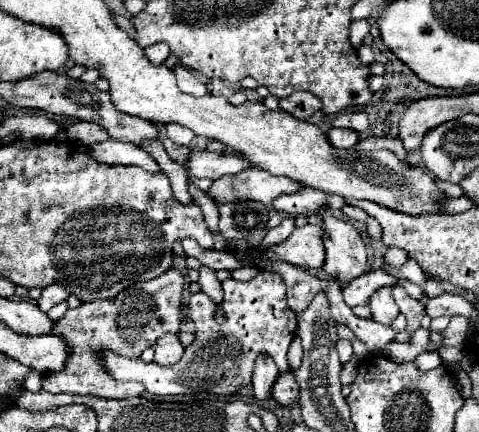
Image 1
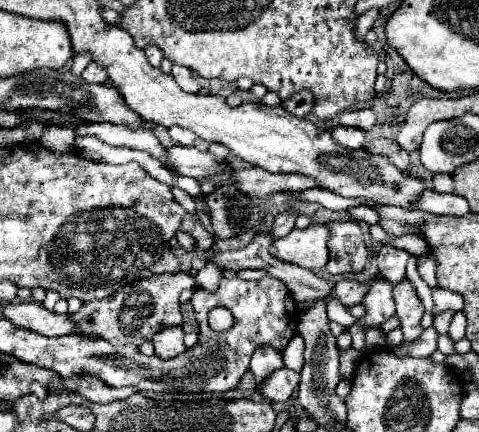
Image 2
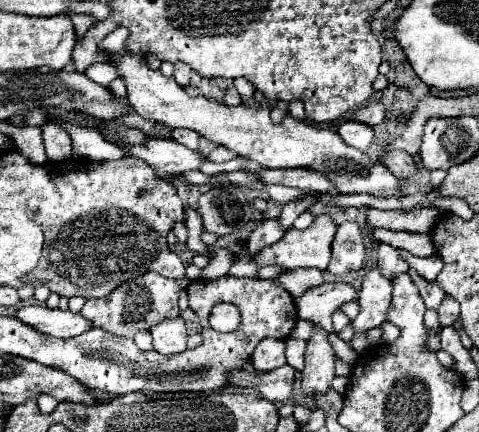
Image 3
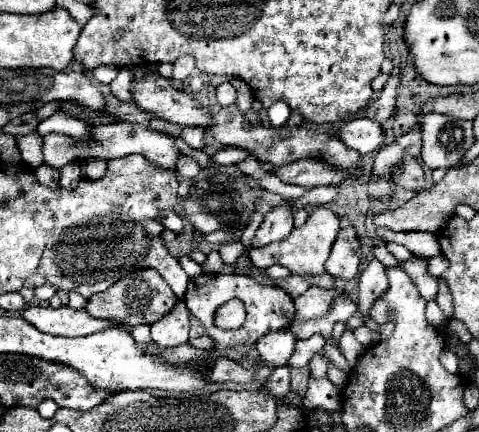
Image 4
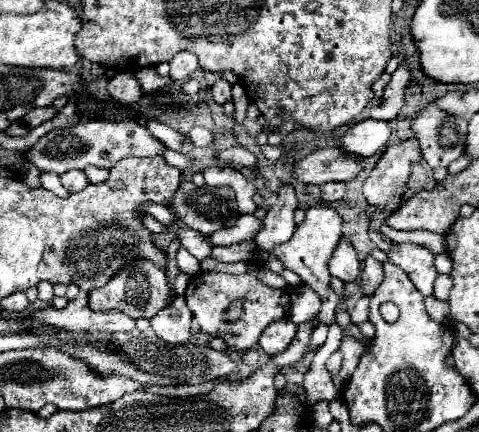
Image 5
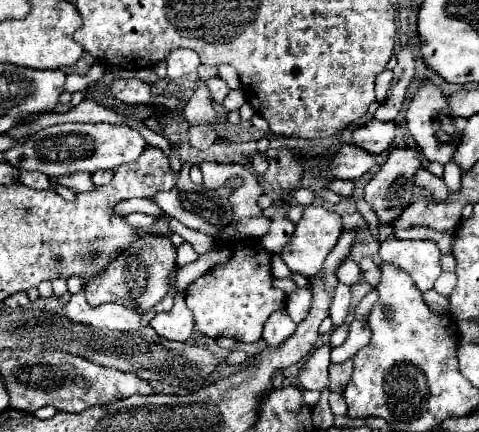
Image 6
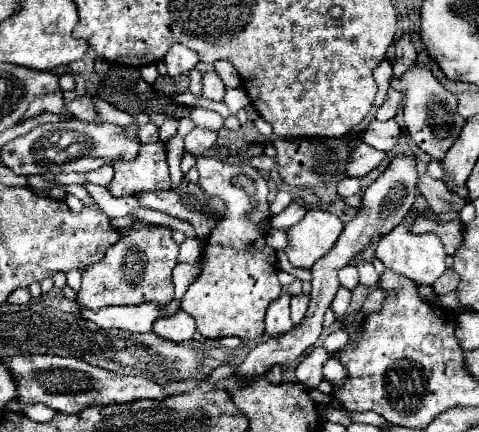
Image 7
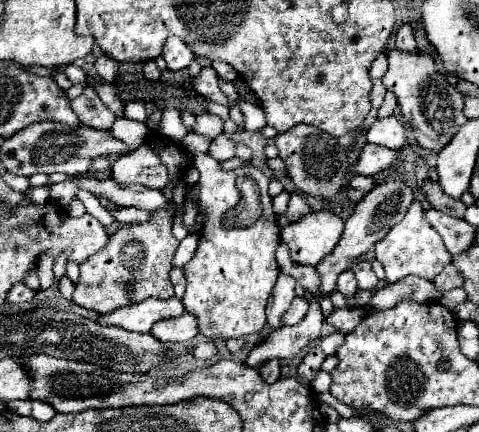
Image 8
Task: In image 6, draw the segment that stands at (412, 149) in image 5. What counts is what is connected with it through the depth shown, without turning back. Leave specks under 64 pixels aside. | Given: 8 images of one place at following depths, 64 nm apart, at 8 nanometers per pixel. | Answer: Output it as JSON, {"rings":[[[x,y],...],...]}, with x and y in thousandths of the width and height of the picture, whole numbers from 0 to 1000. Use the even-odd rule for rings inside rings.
{"rings":[[[823,343],[802,384],[785,398],[785,407],[760,431],[760,463],[777,477],[777,486],[789,500],[793,519],[818,519],[835,491],[860,472],[864,463],[864,403],[877,389],[877,366],[856,343]]]}

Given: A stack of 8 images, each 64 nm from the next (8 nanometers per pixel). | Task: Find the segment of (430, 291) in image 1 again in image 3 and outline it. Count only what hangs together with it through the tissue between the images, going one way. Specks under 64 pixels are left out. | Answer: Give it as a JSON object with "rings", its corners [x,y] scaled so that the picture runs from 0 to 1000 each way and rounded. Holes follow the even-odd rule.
{"rings":[[[831,579],[835,593],[852,606],[856,620],[864,620],[881,644],[889,648],[906,648],[919,634],[919,620],[927,616],[927,606],[919,602],[919,593],[894,593],[894,597],[868,597],[860,588],[852,588],[848,579]]]}

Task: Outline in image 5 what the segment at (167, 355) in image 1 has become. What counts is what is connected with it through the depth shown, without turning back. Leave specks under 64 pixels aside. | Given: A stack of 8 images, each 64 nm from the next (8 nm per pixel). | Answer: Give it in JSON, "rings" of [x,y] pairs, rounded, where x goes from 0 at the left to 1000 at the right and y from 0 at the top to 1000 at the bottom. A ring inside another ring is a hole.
{"rings":[[[367,685],[363,699],[334,718],[317,741],[317,764],[330,782],[338,782],[351,796],[384,796],[397,782],[397,745],[401,722],[388,713],[384,685]]]}

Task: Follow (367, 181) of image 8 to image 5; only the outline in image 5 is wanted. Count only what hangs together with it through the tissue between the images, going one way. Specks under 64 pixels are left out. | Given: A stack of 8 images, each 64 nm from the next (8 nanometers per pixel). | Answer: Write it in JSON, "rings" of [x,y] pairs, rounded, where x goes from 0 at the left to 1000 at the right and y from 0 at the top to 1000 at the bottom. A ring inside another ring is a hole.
{"rings":[[[685,421],[672,431],[672,463],[676,468],[697,468],[722,454],[722,426],[718,421]]]}

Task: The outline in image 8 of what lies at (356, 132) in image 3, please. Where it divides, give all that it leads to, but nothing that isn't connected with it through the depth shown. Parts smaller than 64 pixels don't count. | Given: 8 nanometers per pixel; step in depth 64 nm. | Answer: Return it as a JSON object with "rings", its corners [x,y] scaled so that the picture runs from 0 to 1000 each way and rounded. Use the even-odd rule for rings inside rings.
{"rings":[[[810,269],[810,273],[785,278],[772,292],[764,319],[777,333],[793,333],[793,338],[806,338],[806,343],[818,343],[818,347],[835,347],[852,329],[848,296],[839,292],[839,282],[831,282],[827,269]]]}

